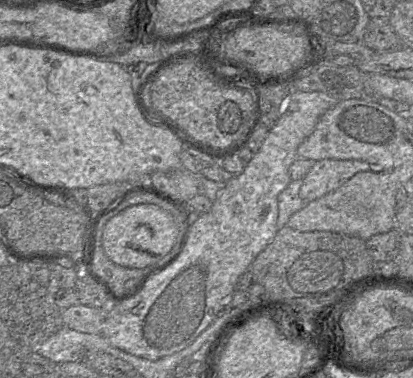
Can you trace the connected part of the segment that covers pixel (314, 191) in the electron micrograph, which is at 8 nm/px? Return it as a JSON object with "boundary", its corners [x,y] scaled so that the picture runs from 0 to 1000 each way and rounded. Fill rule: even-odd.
{"boundary":[[[782,421],[765,426],[734,474],[729,526],[751,534],[814,503],[893,437],[872,423]]]}

